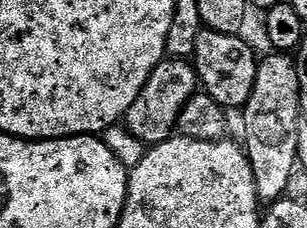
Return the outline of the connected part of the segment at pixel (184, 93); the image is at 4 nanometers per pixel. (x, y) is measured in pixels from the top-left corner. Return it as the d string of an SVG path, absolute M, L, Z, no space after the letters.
M163 59L153 69L143 91L135 99L132 107L125 112L123 125L131 136L137 137L146 146L158 145L169 140L177 128L177 116L183 107L198 92L199 78L196 68L185 59Z

